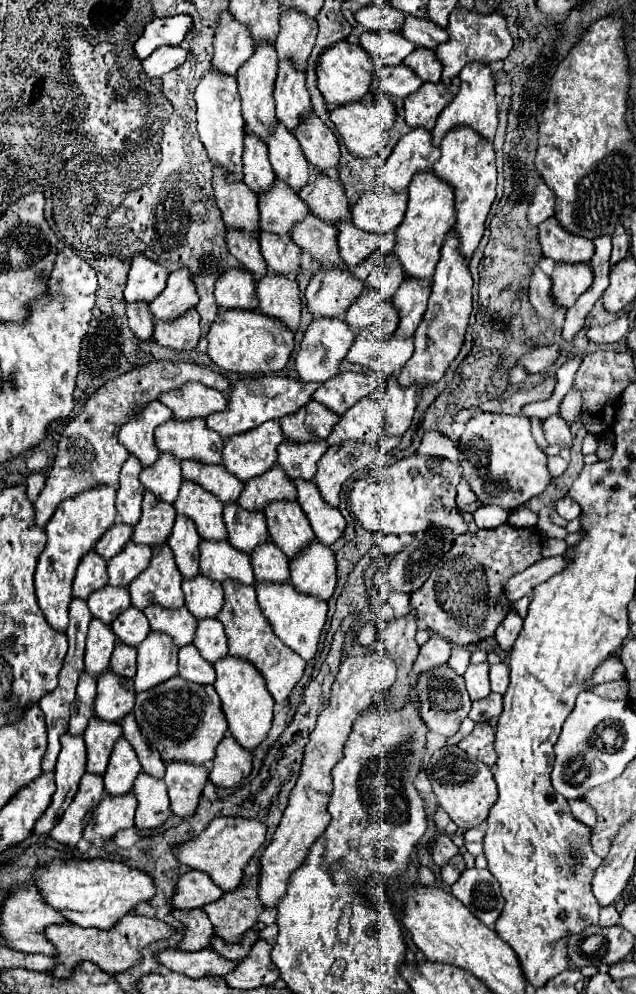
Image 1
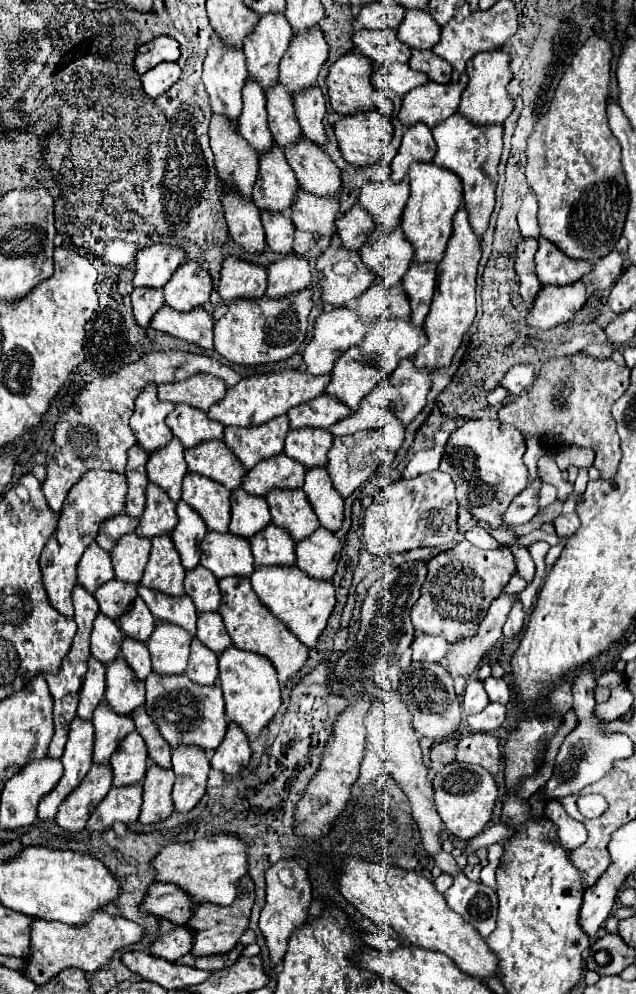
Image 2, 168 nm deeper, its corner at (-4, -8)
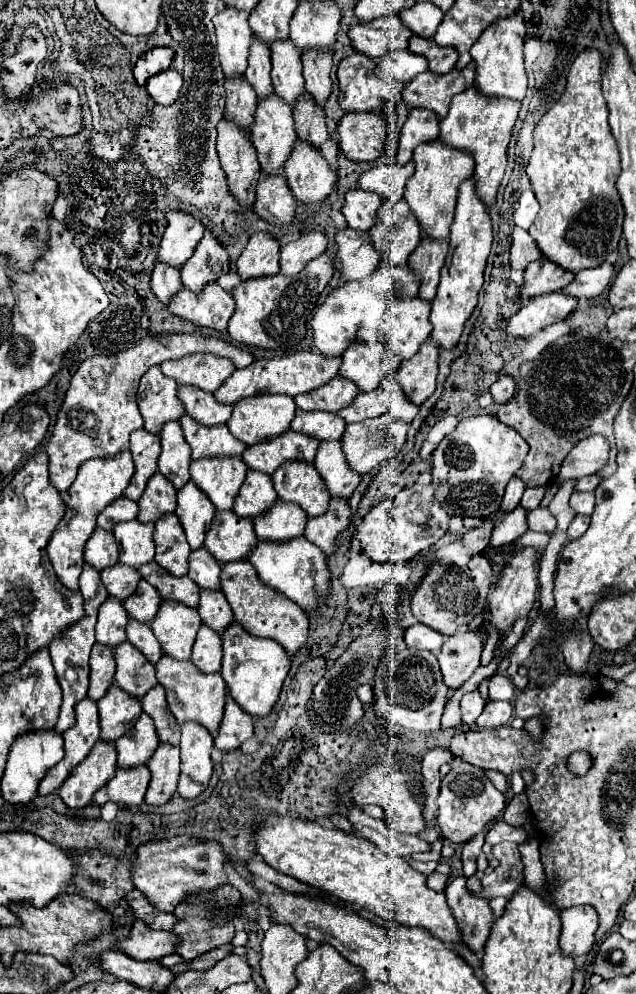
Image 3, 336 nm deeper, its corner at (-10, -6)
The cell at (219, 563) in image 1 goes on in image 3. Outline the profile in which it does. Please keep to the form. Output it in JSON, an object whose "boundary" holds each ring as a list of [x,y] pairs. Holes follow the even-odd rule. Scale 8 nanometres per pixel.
{"boundary":[[[216,511],[204,547],[214,555],[214,559],[218,559],[218,563],[248,559],[256,545],[258,539],[250,519],[238,519],[232,511]]]}

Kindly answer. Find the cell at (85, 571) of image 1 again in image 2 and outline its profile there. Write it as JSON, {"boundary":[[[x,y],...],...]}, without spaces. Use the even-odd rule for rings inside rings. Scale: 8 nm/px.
{"boundary":[[[96,543],[88,545],[78,565],[78,583],[86,591],[94,593],[100,585],[104,585],[110,579],[114,579],[110,553],[104,553],[104,549],[100,549],[100,545]]]}

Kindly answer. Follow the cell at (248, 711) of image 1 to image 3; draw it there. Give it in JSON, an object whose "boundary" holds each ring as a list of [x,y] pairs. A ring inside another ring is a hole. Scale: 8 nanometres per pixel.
{"boundary":[[[232,623],[230,629],[222,633],[224,641],[224,657],[222,657],[222,677],[228,685],[230,697],[252,717],[266,717],[280,695],[280,689],[284,685],[284,679],[290,669],[290,657],[278,643],[270,639],[254,639],[252,635],[246,635],[238,623]]]}

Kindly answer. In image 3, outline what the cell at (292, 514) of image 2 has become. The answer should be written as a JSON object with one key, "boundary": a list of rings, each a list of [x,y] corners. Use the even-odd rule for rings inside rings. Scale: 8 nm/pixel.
{"boundary":[[[284,463],[272,475],[272,483],[280,501],[298,505],[308,517],[318,517],[328,511],[330,495],[326,495],[326,487],[318,471],[314,471],[314,465]]]}

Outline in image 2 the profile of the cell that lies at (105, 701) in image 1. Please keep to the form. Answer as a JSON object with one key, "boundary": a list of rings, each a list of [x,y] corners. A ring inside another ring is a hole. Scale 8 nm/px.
{"boundary":[[[118,657],[106,667],[106,701],[116,713],[130,715],[144,703],[144,693],[144,681],[134,677],[124,657]]]}

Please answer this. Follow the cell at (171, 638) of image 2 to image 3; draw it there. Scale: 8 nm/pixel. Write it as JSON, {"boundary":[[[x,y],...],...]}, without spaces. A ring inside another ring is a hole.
{"boundary":[[[160,603],[158,615],[150,623],[164,655],[186,661],[192,655],[192,645],[202,621],[198,611],[178,607],[178,603]]]}

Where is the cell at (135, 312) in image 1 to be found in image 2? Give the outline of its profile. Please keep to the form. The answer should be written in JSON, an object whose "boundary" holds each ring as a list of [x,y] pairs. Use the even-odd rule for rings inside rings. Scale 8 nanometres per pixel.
{"boundary":[[[134,289],[132,293],[132,307],[138,325],[148,327],[154,313],[164,305],[162,289]]]}

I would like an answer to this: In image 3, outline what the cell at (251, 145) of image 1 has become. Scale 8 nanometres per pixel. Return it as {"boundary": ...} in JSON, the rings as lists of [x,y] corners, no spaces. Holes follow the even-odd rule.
{"boundary":[[[258,39],[252,41],[250,49],[252,49],[250,51],[250,63],[248,63],[244,79],[254,87],[258,101],[264,101],[274,91],[272,81],[270,81],[270,69],[272,69],[270,49],[262,47],[262,43],[258,43]]]}

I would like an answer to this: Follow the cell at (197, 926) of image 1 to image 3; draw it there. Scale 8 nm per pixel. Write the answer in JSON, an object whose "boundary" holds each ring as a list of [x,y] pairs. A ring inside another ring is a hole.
{"boundary":[[[136,919],[130,937],[122,941],[118,949],[134,959],[150,961],[150,959],[162,959],[170,953],[176,953],[178,945],[180,943],[172,935],[172,931],[152,929],[148,923],[142,923],[142,919]]]}

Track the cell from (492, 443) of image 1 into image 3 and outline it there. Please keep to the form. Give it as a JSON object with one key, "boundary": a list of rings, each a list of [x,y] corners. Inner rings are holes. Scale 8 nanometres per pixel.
{"boundary":[[[478,415],[462,419],[458,427],[446,435],[432,453],[436,495],[442,499],[446,513],[456,513],[462,517],[486,517],[494,513],[502,503],[508,481],[522,467],[526,455],[526,441],[518,435],[516,429],[500,423],[496,417]]]}

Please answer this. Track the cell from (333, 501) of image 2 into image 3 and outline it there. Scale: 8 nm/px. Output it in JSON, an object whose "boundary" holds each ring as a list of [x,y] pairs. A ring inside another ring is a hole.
{"boundary":[[[322,443],[318,447],[314,467],[320,473],[320,477],[326,483],[326,489],[330,497],[338,499],[350,499],[352,491],[360,483],[360,475],[354,475],[346,467],[346,459],[342,455],[342,443]]]}

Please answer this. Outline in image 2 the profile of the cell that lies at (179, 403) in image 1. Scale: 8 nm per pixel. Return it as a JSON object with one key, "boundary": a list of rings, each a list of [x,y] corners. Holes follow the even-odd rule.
{"boundary":[[[204,373],[198,377],[188,377],[184,381],[158,385],[160,401],[188,403],[202,411],[208,411],[210,405],[218,403],[224,395],[226,395],[224,381],[212,375],[204,375]]]}

